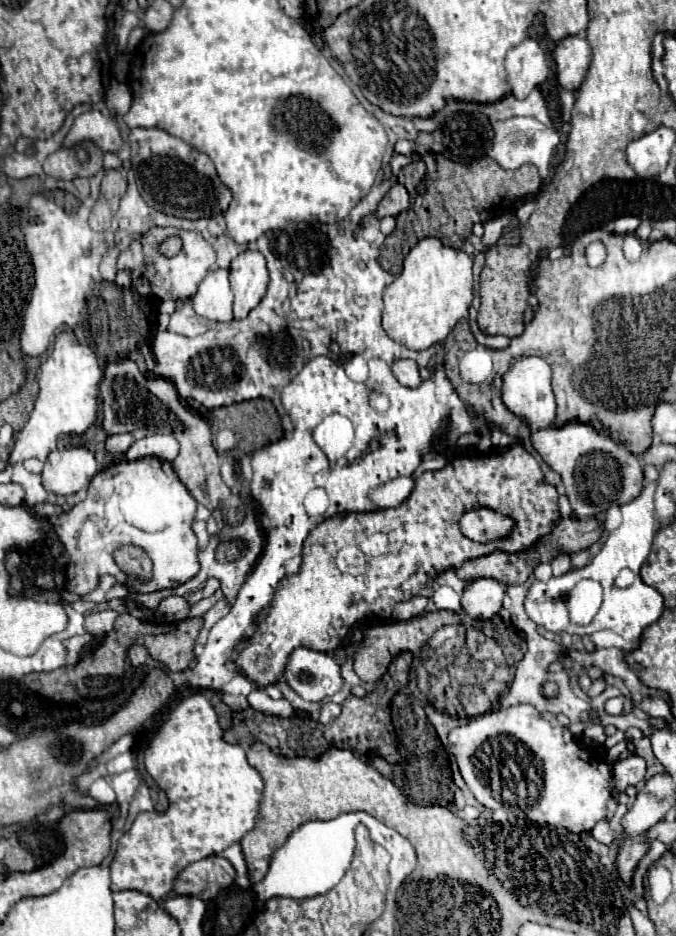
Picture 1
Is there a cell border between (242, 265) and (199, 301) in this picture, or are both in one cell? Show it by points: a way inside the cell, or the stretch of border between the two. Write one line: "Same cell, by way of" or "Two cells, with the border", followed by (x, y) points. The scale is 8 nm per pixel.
Two cells, with the border (229, 270), (228, 279), (234, 296), (234, 302), (232, 305), (234, 318)

